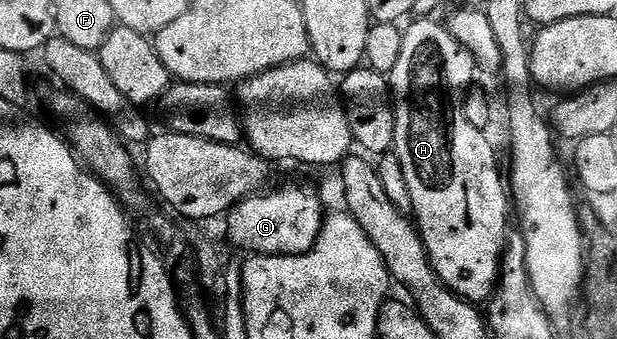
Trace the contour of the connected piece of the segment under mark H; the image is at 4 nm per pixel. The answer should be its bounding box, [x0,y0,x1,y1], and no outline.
[388,18,512,306]

